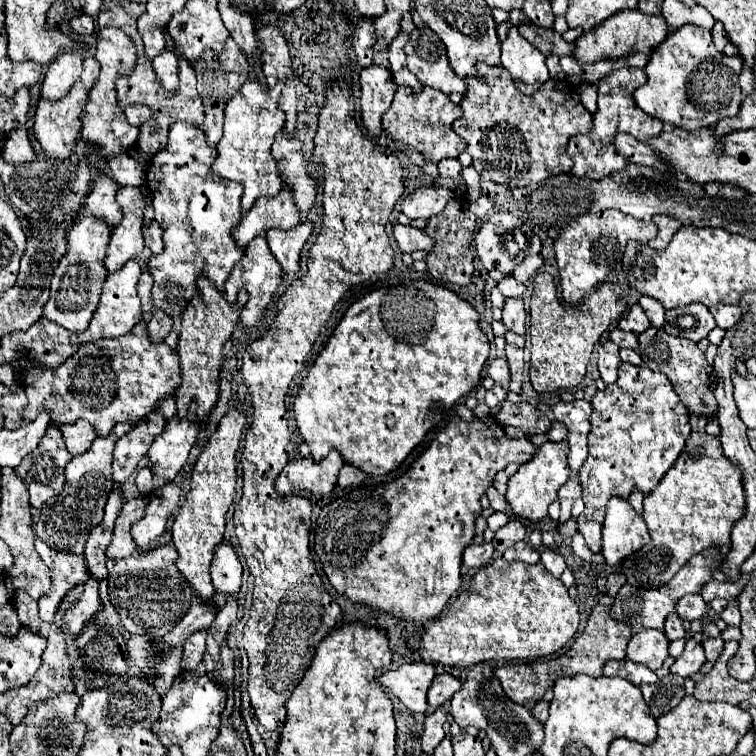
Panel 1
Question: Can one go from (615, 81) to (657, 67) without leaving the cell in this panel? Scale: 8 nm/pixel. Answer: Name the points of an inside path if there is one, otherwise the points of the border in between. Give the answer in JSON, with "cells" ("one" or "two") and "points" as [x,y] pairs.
{"cells":"two","points":[[644,69],[647,74],[647,80],[643,86],[640,86],[634,92],[634,100],[646,114],[661,120],[665,125]]}

